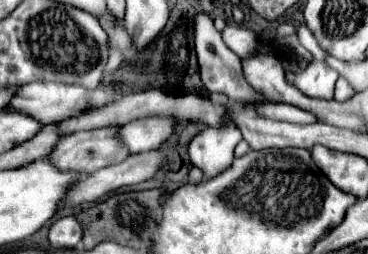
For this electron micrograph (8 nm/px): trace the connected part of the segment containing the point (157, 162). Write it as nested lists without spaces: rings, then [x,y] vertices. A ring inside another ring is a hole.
[[[146,151],[146,153],[130,155],[126,161],[112,165],[112,167],[104,167],[88,175],[86,179],[78,181],[70,189],[66,203],[68,207],[76,207],[88,201],[92,203],[118,187],[148,181],[166,165],[166,161],[168,159],[160,151]]]

